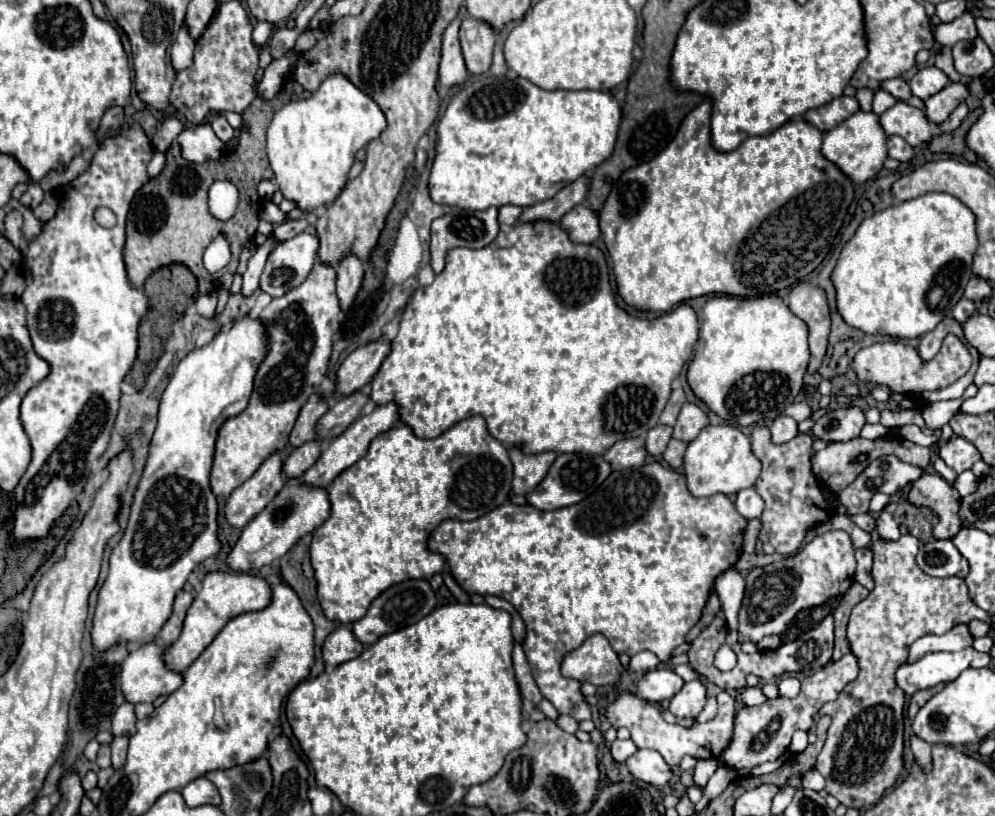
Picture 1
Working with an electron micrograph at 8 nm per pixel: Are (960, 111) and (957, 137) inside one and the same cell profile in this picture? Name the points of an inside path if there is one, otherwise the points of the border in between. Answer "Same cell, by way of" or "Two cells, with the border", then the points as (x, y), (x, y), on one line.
Two cells, with the border (940, 133), (947, 133), (956, 130), (961, 125), (961, 122), (963, 122), (963, 120), (968, 116), (968, 112)

